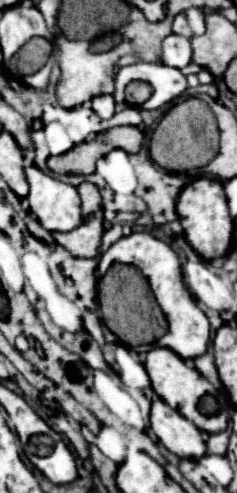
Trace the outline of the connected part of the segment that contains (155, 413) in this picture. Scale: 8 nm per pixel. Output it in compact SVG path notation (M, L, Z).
M160 398L152 402L150 426L158 440L180 458L200 458L206 454L202 432L190 420L184 420L180 412L168 408Z

